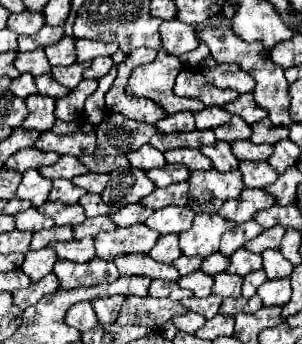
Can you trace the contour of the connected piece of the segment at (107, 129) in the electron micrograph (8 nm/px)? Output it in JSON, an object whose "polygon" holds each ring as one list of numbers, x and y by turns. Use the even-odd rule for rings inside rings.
{"polygon":[[108,113,104,121,96,127,98,145,94,155,126,155,148,143,154,133,158,133,154,125,138,123,134,119,124,117,122,113]]}

